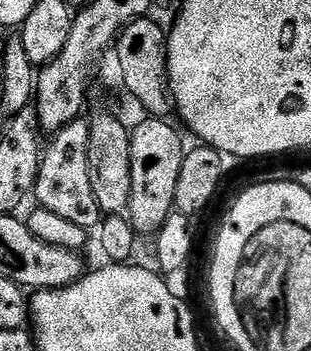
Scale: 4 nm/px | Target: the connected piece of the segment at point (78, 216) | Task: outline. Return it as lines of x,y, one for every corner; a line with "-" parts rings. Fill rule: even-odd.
80,119
69,123
50,138
51,146
46,146
33,194
42,208
53,211
53,215
62,215
69,219
69,223
77,223
77,227
88,231
94,230
101,221
99,204
93,195
93,183
89,183
90,130
90,124

